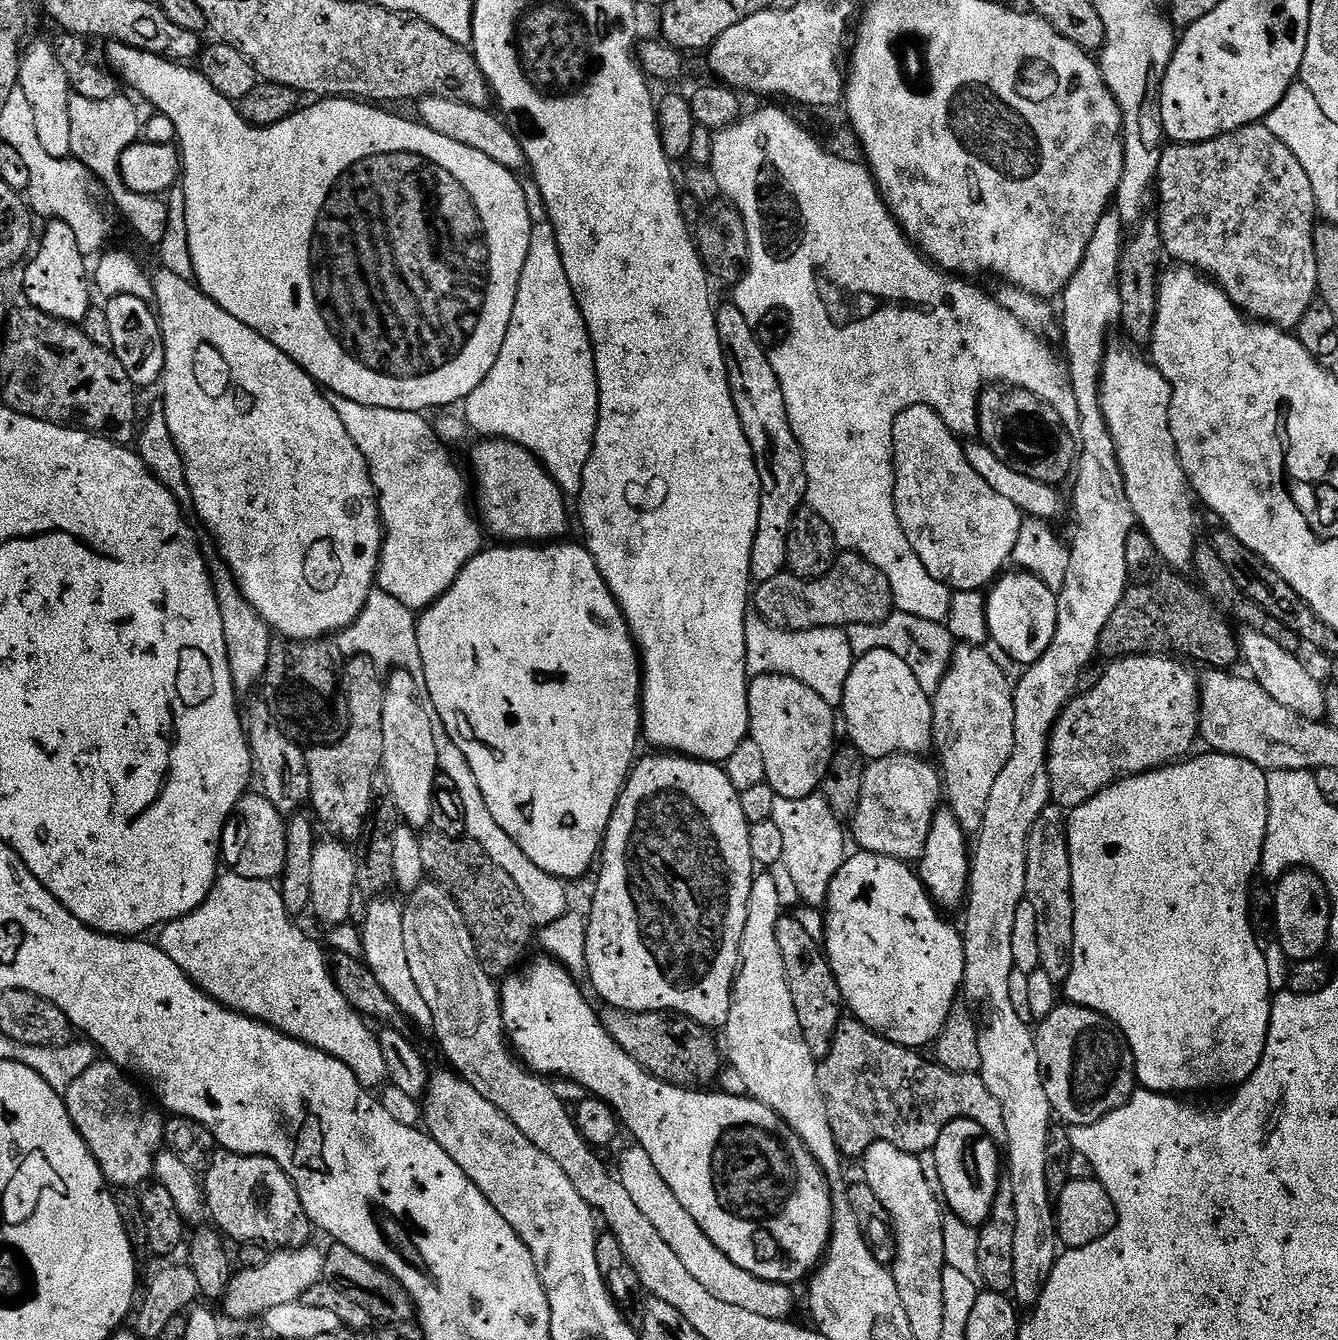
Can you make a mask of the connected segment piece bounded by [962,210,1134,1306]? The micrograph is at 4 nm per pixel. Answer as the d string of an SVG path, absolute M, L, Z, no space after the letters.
M1115 210L1105 212L1103 218L1098 222L1094 234L1090 238L1090 246L1086 246L1086 254L1082 258L1082 266L1078 266L1074 278L1070 278L1070 282L1065 286L1062 293L1062 301L1064 300L1064 316L1062 312L1062 324L1064 320L1064 352L1068 355L1068 360L1066 359L1066 371L1068 380L1072 384L1072 389L1074 390L1074 398L1078 398L1078 414L1080 415L1078 459L1074 465L1074 481L1076 480L1076 485L1072 488L1072 500L1070 496L1070 512L1076 515L1076 537L1073 538L1072 542L1070 540L1069 569L1066 570L1065 585L1062 586L1056 597L1056 605L1058 606L1058 626L1054 634L1054 642L1050 642L1050 650L1046 650L1046 654L1042 654L1042 658L1038 658L1036 664L1027 665L1025 672L1028 673L1026 673L1020 681L1017 679L1014 684L1014 691L1012 694L1014 698L1014 754L1010 754L1010 762L1006 762L1002 774L998 774L998 779L994 781L994 786L990 790L990 798L986 802L986 814L982 818L982 826L980 827L978 835L975 837L974 851L970 856L968 895L966 897L966 907L963 909L963 912L965 912L964 924L962 923L962 935L964 937L964 982L962 988L965 993L969 992L978 1003L985 1004L985 1006L988 1007L988 1025L983 1025L980 1034L982 1066L978 1074L986 1082L990 1094L994 1094L994 1098L998 1098L998 1103L1002 1105L1002 1114L1006 1114L1006 1138L1008 1139L1006 1145L1006 1176L1007 1179L1012 1181L1012 1185L1014 1186L1014 1214L1018 1218L1018 1222L1014 1226L1014 1286L1012 1287L1011 1295L1014 1297L1015 1303L1020 1306L1022 1306L1022 1304L1035 1306L1040 1300L1040 1295L1044 1289L1044 1283L1050 1278L1052 1268L1056 1265L1058 1237L1056 1235L1054 1196L1053 1193L1048 1193L1051 1191L1049 1184L1046 1182L1046 1142L1048 1141L1048 1132L1054 1127L1054 1113L1050 1106L1050 1098L1046 1098L1046 1086L1042 1086L1042 1074L1038 1066L1038 1050L1036 1049L1036 1038L1033 1029L1029 1027L1029 1025L1024 1024L1022 1018L1018 1018L1018 1013L1014 1010L1014 1006L1010 1002L1010 974L1016 971L1013 949L1014 914L1018 914L1018 906L1025 903L1026 846L1030 838L1030 830L1034 826L1034 822L1038 822L1038 814L1042 814L1042 810L1048 807L1052 799L1050 778L1048 777L1048 739L1052 737L1052 728L1056 725L1056 720L1059 718L1060 713L1063 712L1064 707L1077 695L1078 689L1082 683L1082 677L1080 677L1080 675L1083 674L1084 667L1091 662L1092 655L1094 657L1097 655L1100 646L1100 635L1106 626L1106 622L1110 622L1110 614L1114 614L1114 610L1118 610L1118 602L1122 602L1124 593L1127 592L1130 587L1128 567L1126 566L1126 538L1130 538L1130 534L1134 530L1134 517L1130 502L1126 498L1124 479L1122 478L1122 470L1118 466L1118 454L1116 453L1114 440L1110 438L1110 430L1106 426L1106 418L1102 414L1102 406L1100 405L1100 375L1104 369L1104 356L1108 353L1108 345L1110 343L1110 337L1108 337L1108 335L1112 332L1112 324L1114 328L1114 325L1119 321L1120 311L1122 310L1120 283L1118 282L1118 266L1120 265L1120 253L1123 252L1125 243L1126 225L1120 221L1120 213Z

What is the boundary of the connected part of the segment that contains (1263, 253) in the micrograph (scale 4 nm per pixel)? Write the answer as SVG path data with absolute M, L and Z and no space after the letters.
M1263 123L1251 124L1233 132L1222 134L1213 140L1201 144L1172 144L1160 153L1158 170L1154 181L1154 192L1160 195L1160 237L1164 243L1164 252L1180 266L1191 266L1197 272L1219 284L1222 291L1234 302L1245 316L1262 324L1272 324L1276 328L1295 330L1302 322L1302 314L1310 310L1310 306L1317 303L1318 293L1318 262L1314 262L1314 230L1318 223L1318 213L1314 202L1314 190L1310 186L1310 178L1306 170L1302 170L1302 162L1290 154L1290 146L1286 146Z

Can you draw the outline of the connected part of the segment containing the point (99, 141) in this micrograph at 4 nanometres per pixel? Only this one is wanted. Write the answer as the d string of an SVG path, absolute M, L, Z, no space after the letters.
M117 94L106 102L94 102L90 98L70 95L70 146L71 155L84 163L100 180L107 195L112 195L118 211L124 215L126 223L132 227L132 232L144 244L158 246L162 238L166 238L168 225L168 206L163 199L155 196L134 194L122 182L120 163L122 154L131 144L137 143L142 132L142 116L136 113L136 108L124 97Z

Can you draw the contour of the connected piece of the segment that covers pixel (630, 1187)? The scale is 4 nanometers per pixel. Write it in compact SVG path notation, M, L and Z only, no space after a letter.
M638 1146L631 1147L620 1156L618 1182L626 1186L630 1198L638 1205L638 1210L642 1210L642 1215L651 1222L654 1230L662 1234L666 1246L670 1246L670 1250L678 1254L687 1272L699 1284L706 1286L706 1290L710 1290L714 1298L730 1302L730 1306L750 1310L750 1314L759 1314L762 1318L788 1320L792 1307L796 1304L795 1298L792 1297L793 1289L787 1284L775 1284L762 1278L754 1278L754 1274L742 1270L742 1266L734 1266L734 1262L730 1262L730 1258L726 1258L726 1254L722 1254L722 1250L718 1250L718 1246L714 1246L714 1242L706 1238L698 1222L694 1222L694 1218L686 1214L686 1206L682 1206L678 1198L674 1198L674 1190L670 1190L670 1186L662 1182L662 1174L658 1174L658 1170L654 1170L654 1162L650 1162L650 1154L646 1154L646 1150Z

